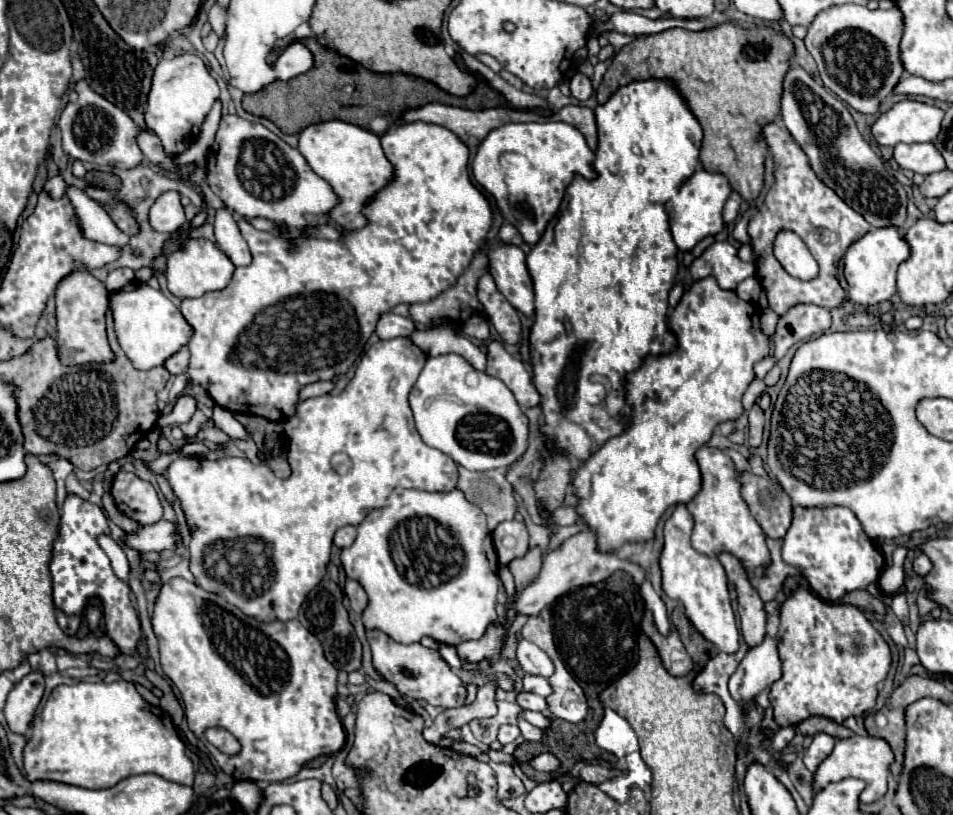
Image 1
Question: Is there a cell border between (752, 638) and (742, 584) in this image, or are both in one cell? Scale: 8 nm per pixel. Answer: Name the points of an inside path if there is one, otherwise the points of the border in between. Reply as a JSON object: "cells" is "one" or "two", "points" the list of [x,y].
{"cells":"one","points":[[753,636]]}

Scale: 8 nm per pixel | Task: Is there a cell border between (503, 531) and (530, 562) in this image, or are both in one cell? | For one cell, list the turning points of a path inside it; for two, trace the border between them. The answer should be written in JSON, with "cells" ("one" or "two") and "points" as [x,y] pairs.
{"cells":"two","points":[[507,566],[508,564],[510,564],[512,560],[514,560],[514,558],[521,558],[522,556],[524,556],[524,554],[526,554],[530,546]]}

